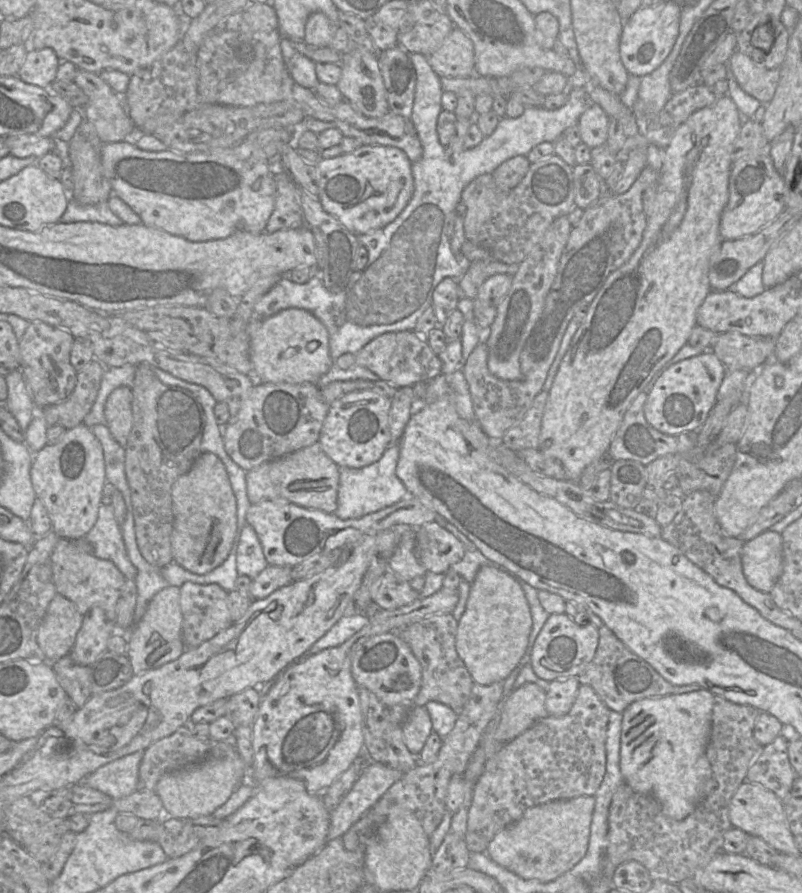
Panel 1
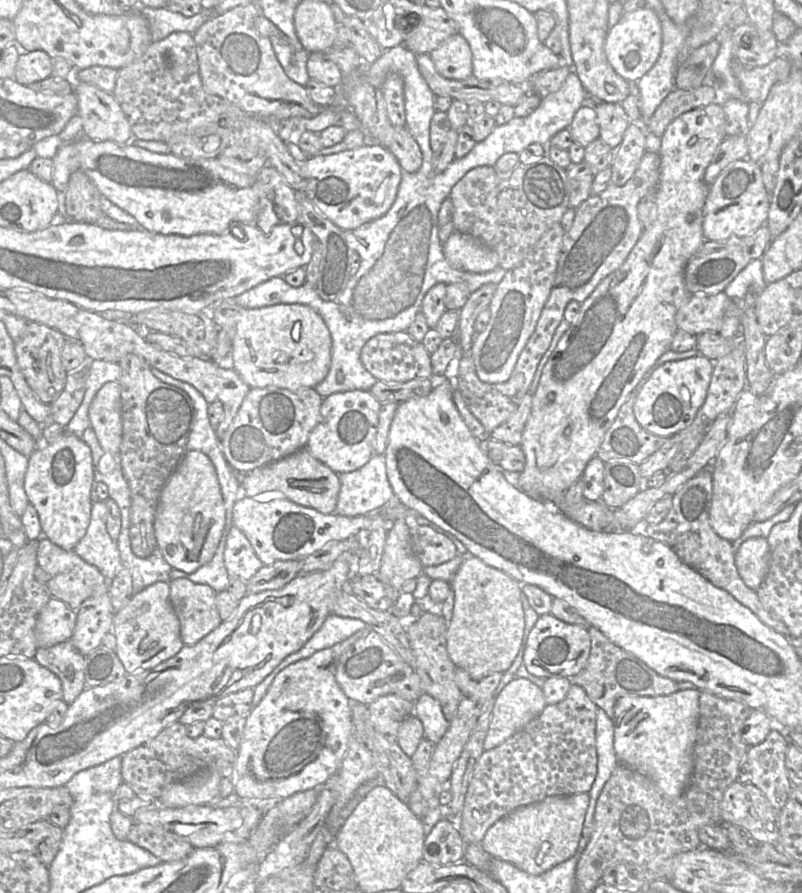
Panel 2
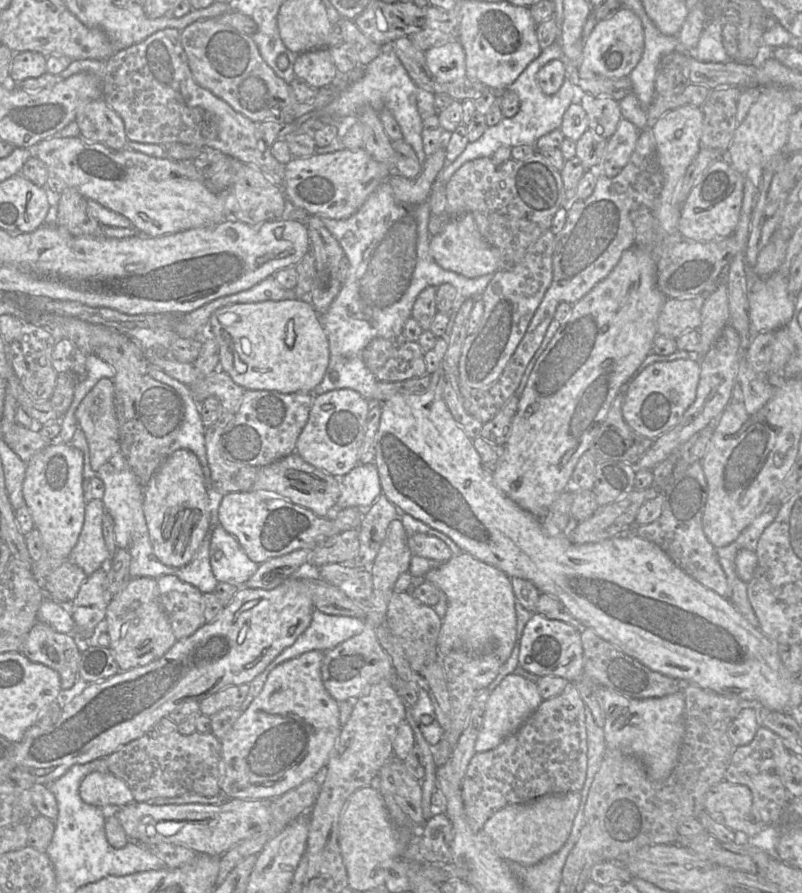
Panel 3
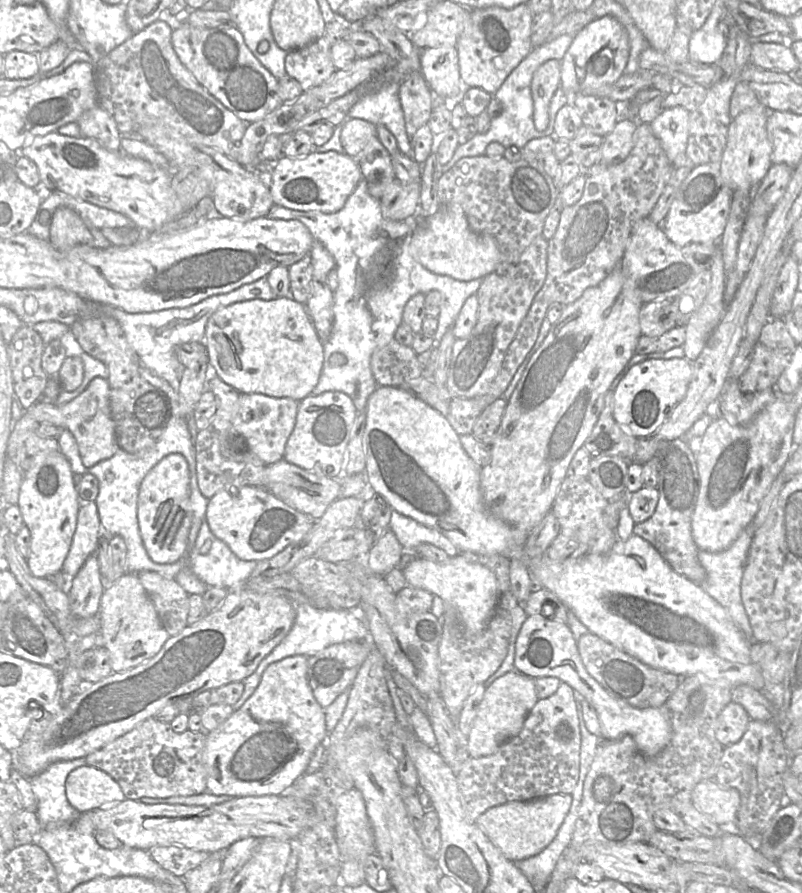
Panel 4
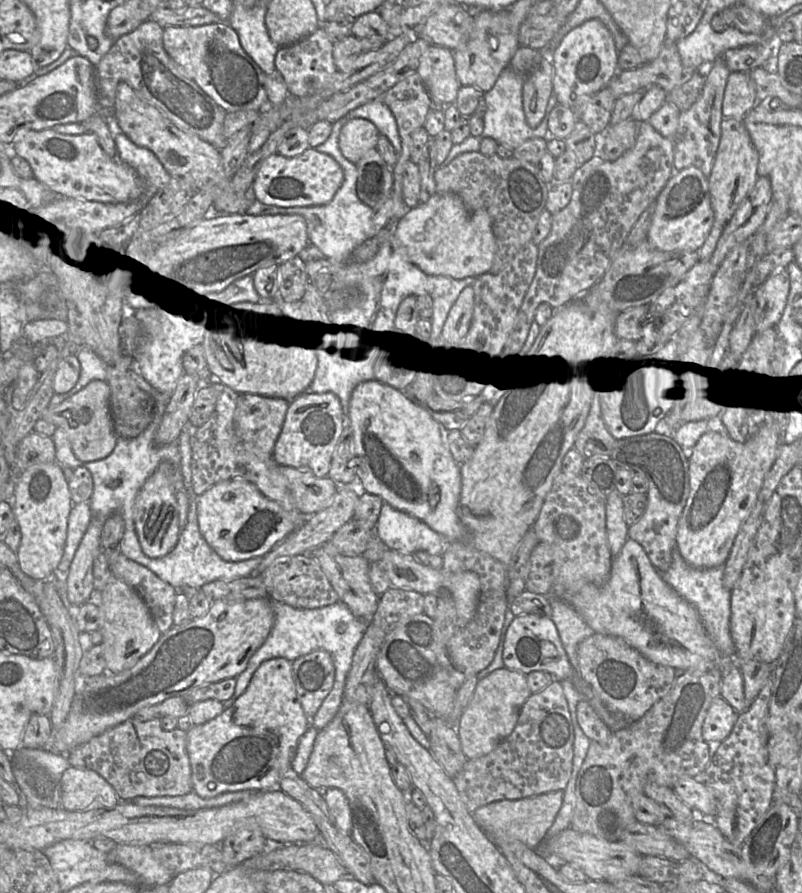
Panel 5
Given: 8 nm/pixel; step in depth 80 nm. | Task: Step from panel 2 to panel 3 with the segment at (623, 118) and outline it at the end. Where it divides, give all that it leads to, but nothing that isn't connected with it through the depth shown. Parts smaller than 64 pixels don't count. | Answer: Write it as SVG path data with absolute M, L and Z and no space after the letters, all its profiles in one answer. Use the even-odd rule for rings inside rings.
M579 90L579 104L587 114L589 129L609 139L622 119L619 103L610 97L597 97Z

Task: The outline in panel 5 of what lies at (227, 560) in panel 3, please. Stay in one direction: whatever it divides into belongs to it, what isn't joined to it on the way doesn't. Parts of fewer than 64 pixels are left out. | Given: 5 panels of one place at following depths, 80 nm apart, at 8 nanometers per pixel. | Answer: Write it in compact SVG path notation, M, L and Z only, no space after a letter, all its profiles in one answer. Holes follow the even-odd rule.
M192 505L188 512L186 525L181 529L178 542L174 549L164 557L150 558L144 557L139 544L137 544L137 552L134 552L132 545L127 546L127 527L124 528L124 535L122 539L120 552L126 558L139 565L150 567L154 574L156 574L163 581L169 583L177 590L183 588L197 588L199 589L206 583L213 581L231 581L239 578L249 577L254 569L262 562L263 557L251 558L240 562L231 562L222 559L205 541L200 533L197 511L195 505Z

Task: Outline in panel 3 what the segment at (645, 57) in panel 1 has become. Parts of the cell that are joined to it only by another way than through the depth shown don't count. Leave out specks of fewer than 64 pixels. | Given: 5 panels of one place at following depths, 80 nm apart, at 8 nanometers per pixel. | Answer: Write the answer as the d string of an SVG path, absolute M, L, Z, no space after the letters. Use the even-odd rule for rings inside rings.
M620 8L612 16L596 23L584 41L579 74L584 78L628 77L640 61L644 49L644 29L640 18L630 9Z

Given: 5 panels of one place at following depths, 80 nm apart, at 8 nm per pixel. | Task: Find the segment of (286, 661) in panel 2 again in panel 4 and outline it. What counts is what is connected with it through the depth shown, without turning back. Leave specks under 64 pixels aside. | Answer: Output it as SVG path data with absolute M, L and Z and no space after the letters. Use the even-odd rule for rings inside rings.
M308 604L294 605L296 617L294 624L285 638L259 663L257 669L243 680L244 691L240 699L232 705L240 708L254 693L261 681L265 669L272 663L289 656L313 656L325 648L348 641L369 640L368 629L364 621L359 620L351 610L344 609L317 609Z

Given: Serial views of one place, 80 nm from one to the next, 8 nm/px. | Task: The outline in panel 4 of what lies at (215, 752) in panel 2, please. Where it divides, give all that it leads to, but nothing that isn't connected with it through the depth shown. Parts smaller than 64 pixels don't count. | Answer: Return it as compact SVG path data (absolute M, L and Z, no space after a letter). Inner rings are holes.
M149 718L126 734L90 753L85 760L87 766L101 769L117 781L126 799L203 794L208 791L207 771L202 761L206 733L190 730L176 733L169 723Z

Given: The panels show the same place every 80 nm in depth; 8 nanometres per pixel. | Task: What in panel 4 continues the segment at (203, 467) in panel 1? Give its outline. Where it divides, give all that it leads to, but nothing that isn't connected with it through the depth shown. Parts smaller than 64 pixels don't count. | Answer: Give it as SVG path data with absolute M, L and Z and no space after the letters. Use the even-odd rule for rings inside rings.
M170 454L147 473L139 489L137 517L143 544L153 561L171 564L190 553L189 532L194 511L190 500L190 473L183 455Z

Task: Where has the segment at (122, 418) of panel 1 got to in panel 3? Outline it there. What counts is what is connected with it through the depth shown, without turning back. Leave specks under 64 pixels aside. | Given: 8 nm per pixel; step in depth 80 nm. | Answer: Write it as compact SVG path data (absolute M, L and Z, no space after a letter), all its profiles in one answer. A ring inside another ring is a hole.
M107 378L100 379L81 401L75 412L75 417L78 428L84 433L88 444L91 468L96 471L120 452L119 426L114 405L113 381Z

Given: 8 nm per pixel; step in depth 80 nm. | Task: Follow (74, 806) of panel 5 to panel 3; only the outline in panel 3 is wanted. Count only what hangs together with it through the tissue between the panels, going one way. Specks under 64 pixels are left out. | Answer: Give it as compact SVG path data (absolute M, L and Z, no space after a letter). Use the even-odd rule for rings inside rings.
M94 771L86 775L81 781L79 795L85 803L101 808L107 805L121 807L132 801L135 801L133 794L125 781L109 772Z

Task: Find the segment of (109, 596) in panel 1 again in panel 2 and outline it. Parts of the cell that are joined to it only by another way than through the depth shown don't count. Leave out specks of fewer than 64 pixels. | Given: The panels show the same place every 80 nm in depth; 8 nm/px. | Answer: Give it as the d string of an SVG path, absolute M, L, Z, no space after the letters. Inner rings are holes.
M46 537L38 540L37 564L49 574L46 584L51 597L63 601L73 610L77 610L87 598L108 592L110 580L97 567L84 561L73 550L67 551L53 544Z

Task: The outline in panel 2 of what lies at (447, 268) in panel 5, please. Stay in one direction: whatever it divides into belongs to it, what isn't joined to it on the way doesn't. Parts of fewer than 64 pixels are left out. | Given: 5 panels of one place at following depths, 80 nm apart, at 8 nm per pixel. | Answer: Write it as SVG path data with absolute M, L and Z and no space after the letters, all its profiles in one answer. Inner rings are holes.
M455 230L443 243L448 262L456 269L485 273L499 266L497 253L470 234Z

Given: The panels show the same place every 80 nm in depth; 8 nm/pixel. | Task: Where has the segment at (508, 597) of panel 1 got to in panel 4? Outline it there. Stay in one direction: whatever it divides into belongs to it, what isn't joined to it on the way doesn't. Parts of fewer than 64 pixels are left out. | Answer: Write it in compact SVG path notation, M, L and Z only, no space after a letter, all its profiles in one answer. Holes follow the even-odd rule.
M461 554L450 557L442 563L416 557L406 566L399 568L407 586L426 590L442 598L448 607L454 608L466 632L477 634L486 628L499 598L497 579L490 569L467 560Z

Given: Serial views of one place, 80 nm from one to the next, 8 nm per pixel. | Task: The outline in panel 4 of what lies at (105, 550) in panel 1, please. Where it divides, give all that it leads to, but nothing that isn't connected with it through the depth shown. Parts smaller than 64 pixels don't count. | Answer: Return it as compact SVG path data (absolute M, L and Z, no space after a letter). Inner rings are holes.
M81 501L72 544L61 571L74 577L87 558L97 553L101 537L102 527L95 501Z

